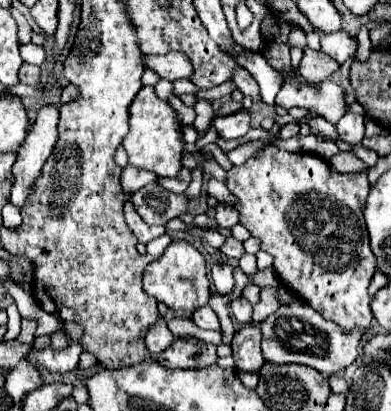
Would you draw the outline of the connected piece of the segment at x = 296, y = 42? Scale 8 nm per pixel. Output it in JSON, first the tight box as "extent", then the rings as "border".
{"extent":[287,27,307,49],"border":[[[293,27],[291,33],[289,33],[289,39],[287,39],[287,45],[289,45],[289,47],[305,49],[305,47],[307,47],[307,41],[305,41],[305,33],[303,33],[303,29]]]}

